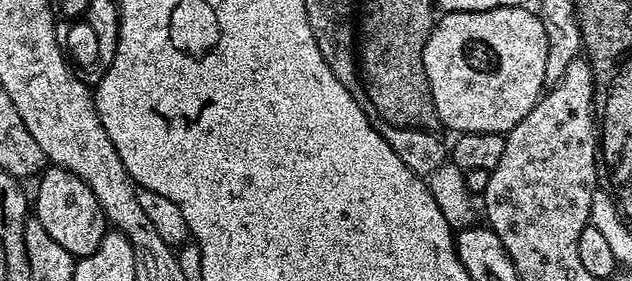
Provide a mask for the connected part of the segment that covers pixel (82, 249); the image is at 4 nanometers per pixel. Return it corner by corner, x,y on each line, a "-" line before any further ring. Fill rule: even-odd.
55,166
45,167
39,180
36,196
34,192
35,220
42,222
50,238
54,238
54,242
59,242
65,250
70,250
72,256
79,258
94,254
106,231
104,211
98,206
98,198
94,198
94,190
90,190
82,178

